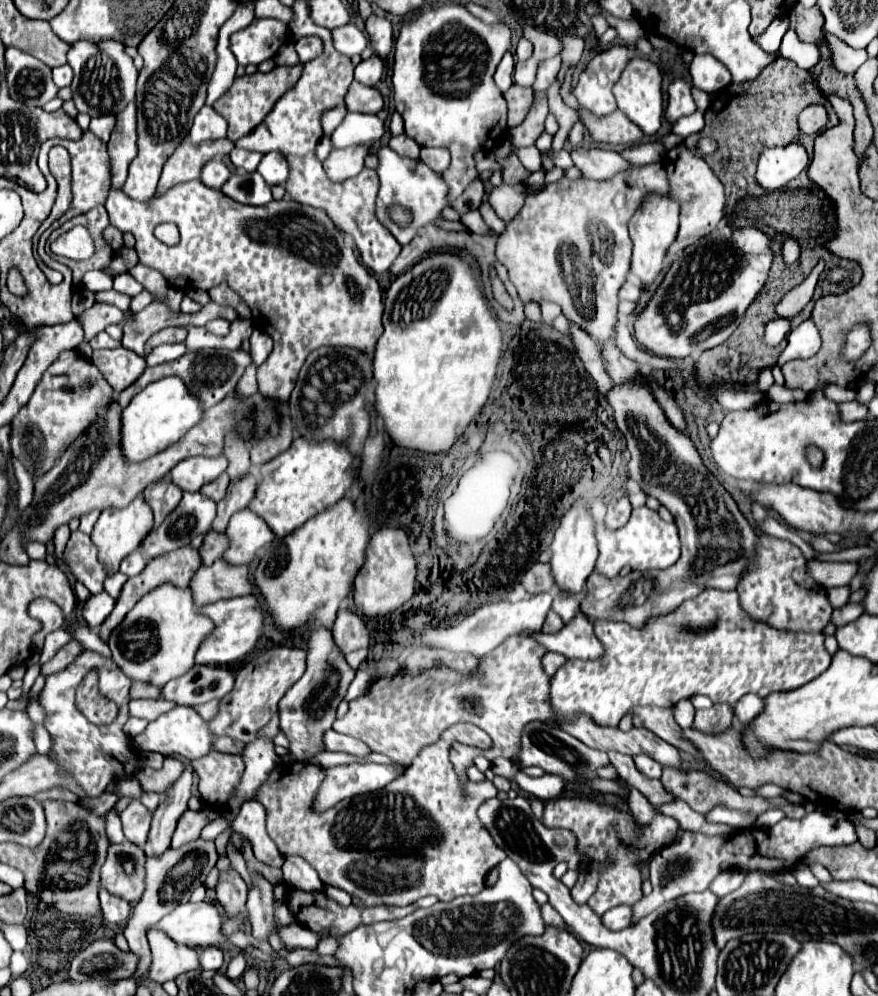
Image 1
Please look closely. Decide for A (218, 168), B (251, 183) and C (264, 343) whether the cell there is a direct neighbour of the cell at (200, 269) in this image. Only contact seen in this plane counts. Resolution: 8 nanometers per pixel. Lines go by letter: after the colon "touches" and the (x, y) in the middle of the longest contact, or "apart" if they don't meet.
A: touches (208, 186)
B: touches (243, 203)
C: touches (272, 344)

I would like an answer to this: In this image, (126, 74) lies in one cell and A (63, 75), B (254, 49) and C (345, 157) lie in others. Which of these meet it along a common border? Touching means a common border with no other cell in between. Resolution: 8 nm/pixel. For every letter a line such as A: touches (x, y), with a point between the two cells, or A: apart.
A: touches (72, 72)
B: apart
C: apart

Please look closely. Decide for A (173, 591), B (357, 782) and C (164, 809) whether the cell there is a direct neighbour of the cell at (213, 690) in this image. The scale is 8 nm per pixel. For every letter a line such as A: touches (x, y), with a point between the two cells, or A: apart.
A: touches (177, 676)
B: apart
C: apart

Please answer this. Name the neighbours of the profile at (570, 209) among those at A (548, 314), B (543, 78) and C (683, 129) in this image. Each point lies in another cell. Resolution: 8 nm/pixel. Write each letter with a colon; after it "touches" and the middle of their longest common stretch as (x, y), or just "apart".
A: touches (553, 303)
B: apart
C: apart

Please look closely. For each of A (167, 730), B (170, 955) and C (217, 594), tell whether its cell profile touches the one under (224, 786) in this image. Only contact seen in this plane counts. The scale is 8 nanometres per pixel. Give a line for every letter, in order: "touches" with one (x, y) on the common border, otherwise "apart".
A: touches (201, 756)
B: apart
C: apart

